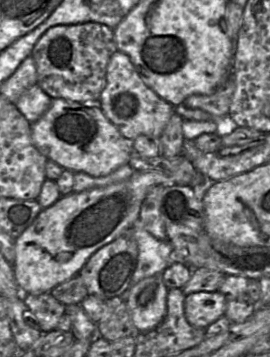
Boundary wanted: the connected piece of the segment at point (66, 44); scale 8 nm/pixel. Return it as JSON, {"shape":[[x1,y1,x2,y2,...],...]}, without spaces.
{"shape":[[86,22,53,26,39,38,32,50,37,84,52,99,98,103,106,84,109,60,116,50,113,29,106,25]]}

